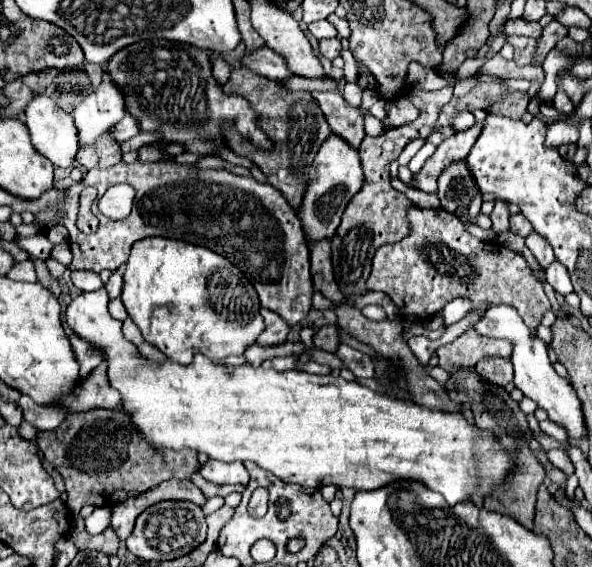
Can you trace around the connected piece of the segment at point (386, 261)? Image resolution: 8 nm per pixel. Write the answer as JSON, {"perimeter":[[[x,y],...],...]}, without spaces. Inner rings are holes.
{"perimeter":[[[411,208],[411,234],[397,242],[385,244],[377,250],[373,270],[367,280],[367,290],[387,294],[399,310],[401,318],[423,320],[443,310],[453,298],[467,298],[475,310],[483,304],[513,306],[529,328],[541,324],[543,314],[551,308],[541,282],[531,274],[525,258],[501,244],[481,242],[467,232],[467,226],[447,210]]]}

